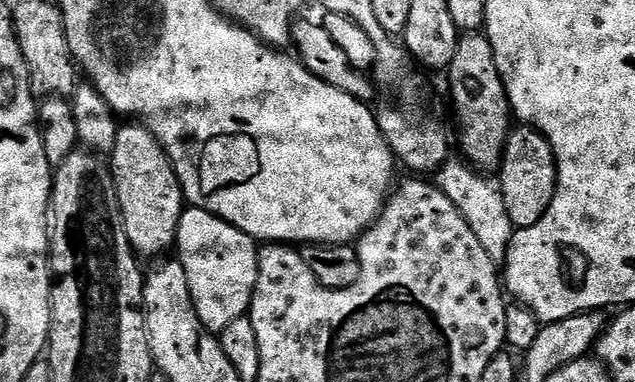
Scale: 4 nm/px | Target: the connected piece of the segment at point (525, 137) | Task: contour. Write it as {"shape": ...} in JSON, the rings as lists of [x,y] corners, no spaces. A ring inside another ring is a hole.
{"shape":[[[517,125],[510,130],[499,168],[499,186],[514,228],[535,225],[547,213],[557,192],[557,162],[551,145],[535,128]]]}

